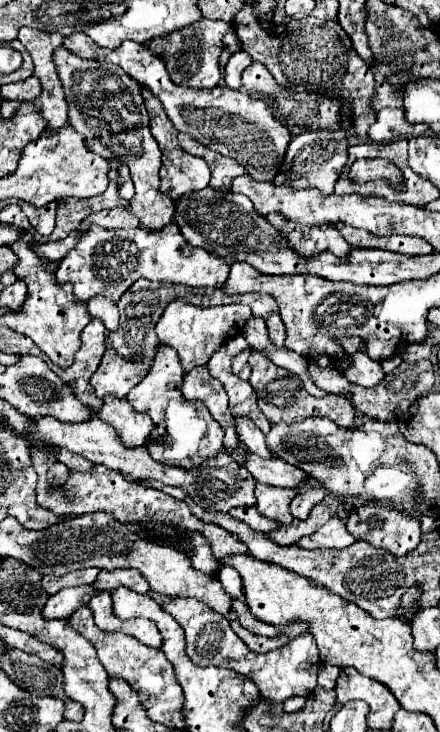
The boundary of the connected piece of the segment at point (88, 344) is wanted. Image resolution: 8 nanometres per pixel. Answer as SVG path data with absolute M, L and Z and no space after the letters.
M93 318L81 332L81 348L69 368L59 368L55 364L49 364L49 368L71 386L73 394L81 402L87 402L89 396L93 396L93 390L89 386L89 378L97 370L103 354L107 350L107 330L101 320Z

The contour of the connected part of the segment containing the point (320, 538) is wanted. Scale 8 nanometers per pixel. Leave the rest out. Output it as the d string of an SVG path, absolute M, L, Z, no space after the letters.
M333 516L327 524L323 524L311 536L299 538L297 546L301 546L301 548L345 548L353 542L355 542L355 538L347 532L345 522L337 516Z

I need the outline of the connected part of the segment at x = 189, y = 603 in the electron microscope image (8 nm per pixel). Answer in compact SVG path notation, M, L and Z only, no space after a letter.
M171 598L163 604L163 610L169 612L185 630L185 652L189 660L197 666L221 666L231 668L253 682L261 690L261 696L269 702L283 702L291 696L309 696L317 686L317 672L321 668L319 650L311 634L303 634L285 646L269 652L257 654L245 646L245 642L231 630L229 620L215 610L207 608L203 602L193 598Z

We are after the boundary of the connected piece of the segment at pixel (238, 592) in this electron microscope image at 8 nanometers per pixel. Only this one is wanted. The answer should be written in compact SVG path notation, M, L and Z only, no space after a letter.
M223 566L223 568L219 570L217 578L221 580L223 590L225 590L229 596L233 596L235 600L245 602L245 594L243 594L243 590L241 590L241 576L237 574L237 570L233 570L231 566Z

